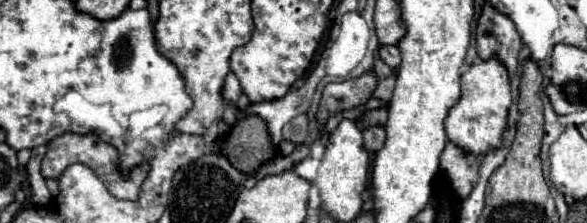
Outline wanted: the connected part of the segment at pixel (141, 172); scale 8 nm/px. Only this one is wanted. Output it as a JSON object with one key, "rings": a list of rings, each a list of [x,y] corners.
{"rings":[[[66,132],[66,134],[60,134],[60,136],[52,138],[48,142],[48,152],[46,152],[44,160],[42,160],[42,176],[58,180],[62,176],[62,172],[70,164],[76,164],[76,162],[82,162],[84,166],[90,166],[96,172],[96,176],[100,176],[100,180],[104,180],[104,184],[112,192],[112,196],[116,196],[120,200],[136,200],[138,194],[140,194],[140,186],[148,176],[148,164],[138,164],[136,168],[128,170],[128,176],[124,176],[122,170],[120,170],[120,154],[118,154],[118,150],[112,144],[100,140],[98,134],[92,134],[92,132],[90,134]]]}

